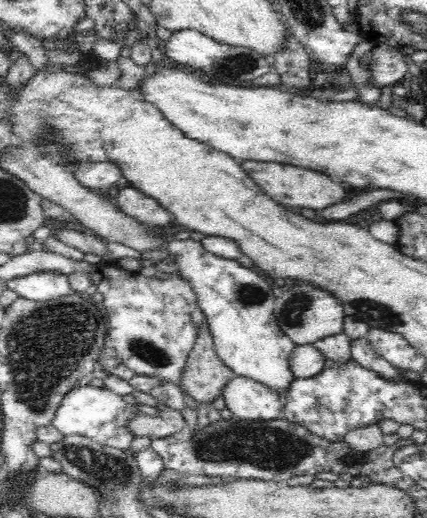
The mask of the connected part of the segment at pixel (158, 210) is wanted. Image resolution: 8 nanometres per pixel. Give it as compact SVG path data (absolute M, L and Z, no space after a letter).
M128 183L121 189L115 189L115 195L123 212L139 222L164 227L171 222L172 214L157 199Z

